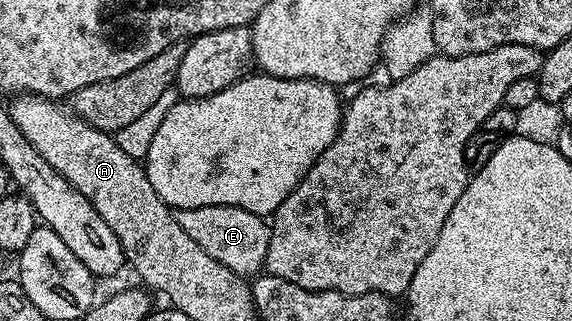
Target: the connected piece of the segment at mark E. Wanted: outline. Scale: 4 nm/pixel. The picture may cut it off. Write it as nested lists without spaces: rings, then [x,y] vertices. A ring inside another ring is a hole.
[[[204,205],[194,209],[176,210],[177,222],[191,239],[211,259],[223,263],[223,267],[231,267],[231,271],[242,275],[257,275],[264,270],[269,246],[270,222],[258,213],[247,211],[243,207],[230,205]]]

